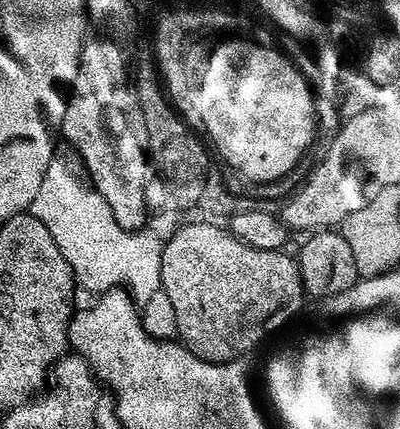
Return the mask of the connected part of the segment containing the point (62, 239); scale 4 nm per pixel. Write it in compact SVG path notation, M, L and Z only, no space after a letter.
M57 152L50 159L30 212L46 226L50 235L54 235L54 243L58 243L58 251L62 251L66 263L70 263L72 276L81 290L89 289L92 295L99 295L108 289L123 287L133 302L141 307L162 287L161 238L149 231L130 235L129 230L118 227L110 206L106 199L102 199L99 189L93 187L79 157L75 152L67 152Z

